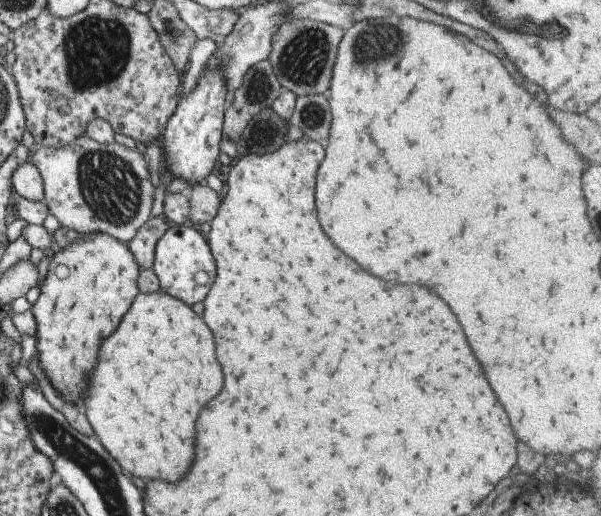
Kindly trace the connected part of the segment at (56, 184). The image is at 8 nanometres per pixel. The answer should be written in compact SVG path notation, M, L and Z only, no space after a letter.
M82 135L72 144L60 149L37 146L33 150L32 164L43 183L43 204L62 227L82 234L106 234L126 244L146 223L152 207L153 187L150 184L146 159L141 148L130 150L117 142L99 144Z

